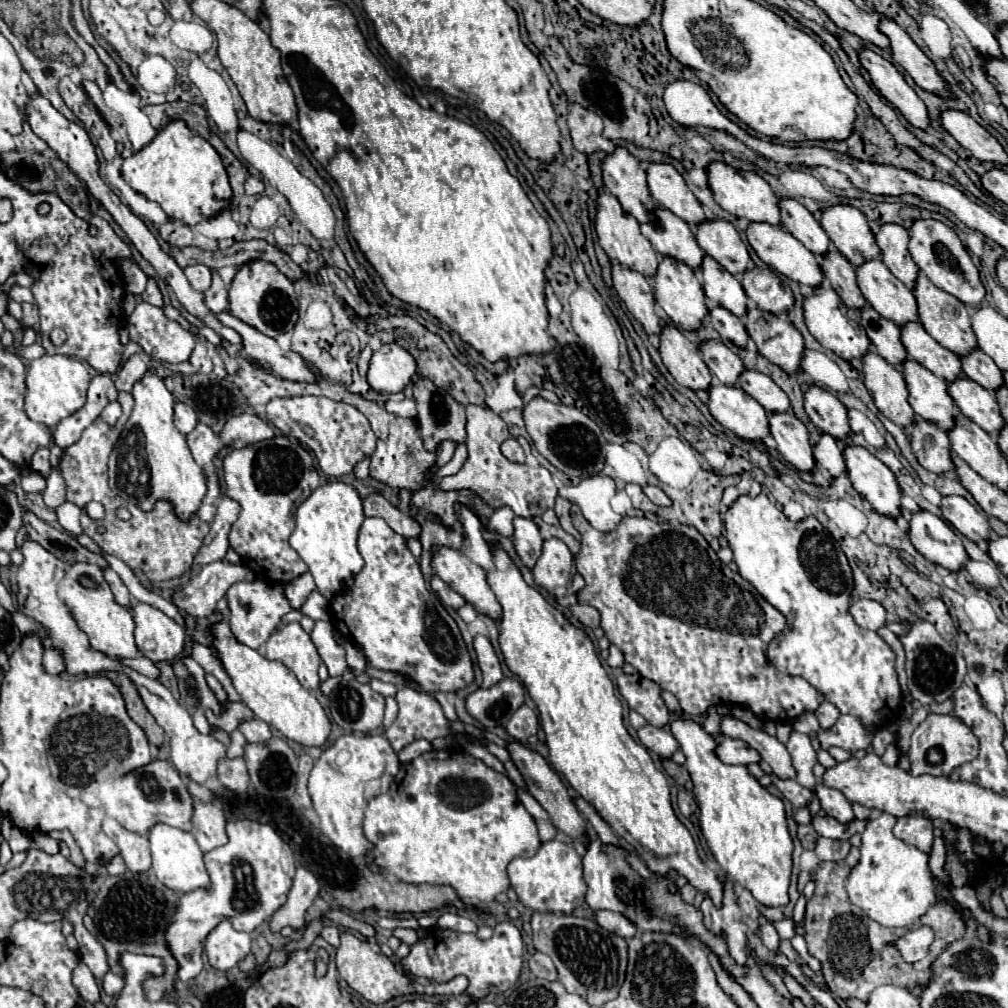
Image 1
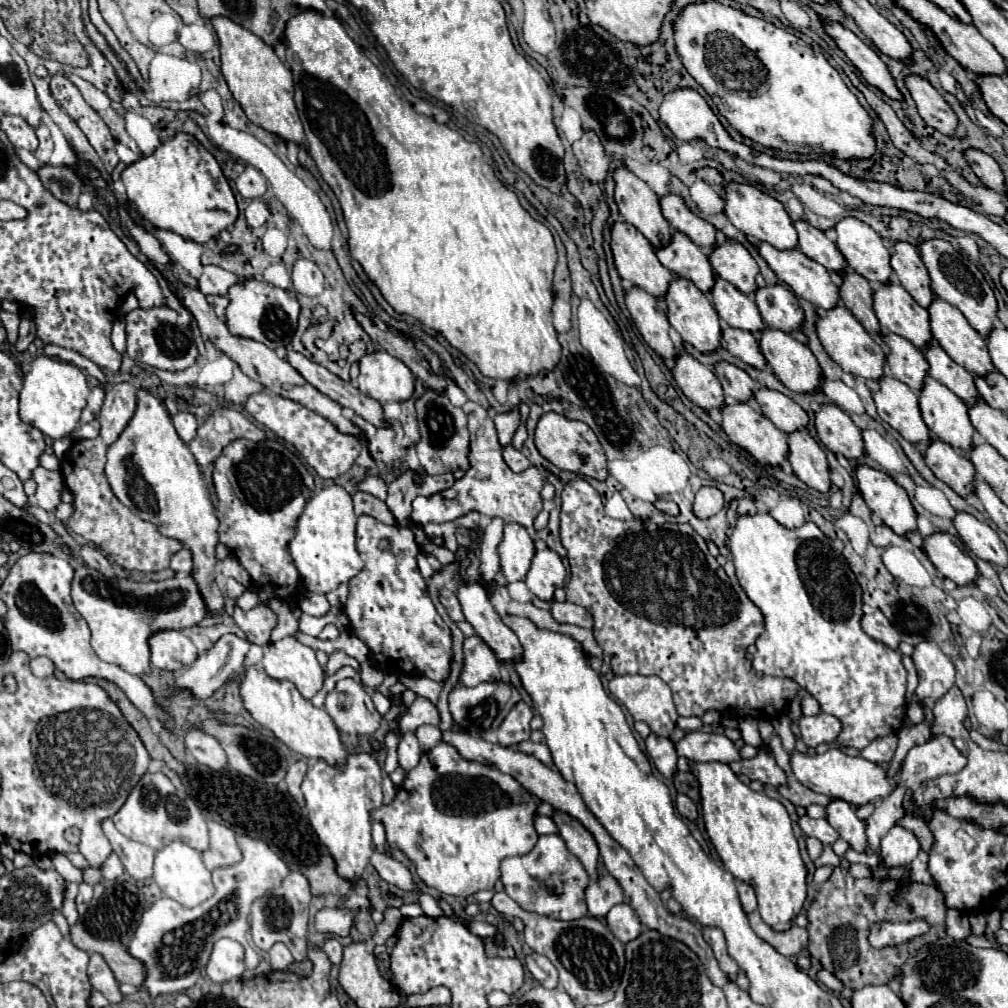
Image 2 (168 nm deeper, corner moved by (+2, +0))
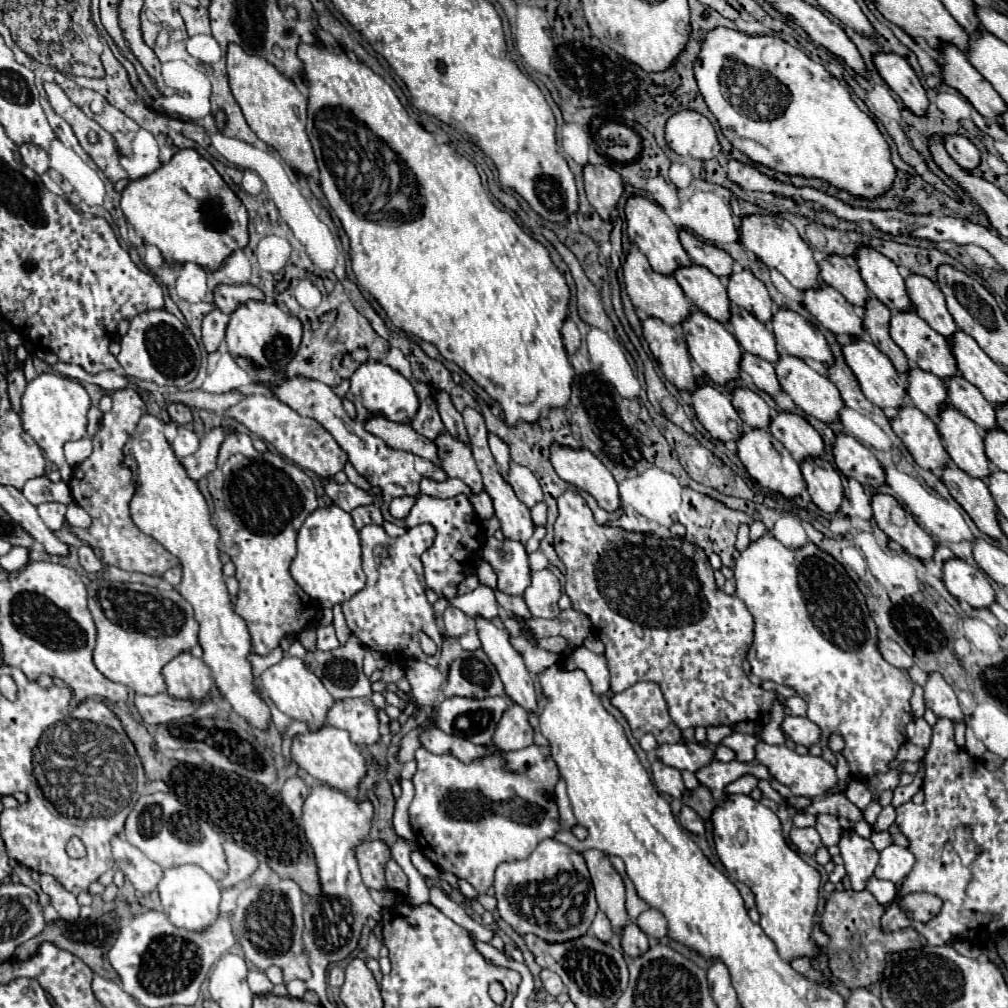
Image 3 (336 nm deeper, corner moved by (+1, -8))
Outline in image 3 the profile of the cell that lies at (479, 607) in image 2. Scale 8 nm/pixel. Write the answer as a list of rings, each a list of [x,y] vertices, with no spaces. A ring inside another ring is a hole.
[[[481,615],[475,617],[475,627],[481,639],[483,651],[495,665],[505,685],[507,697],[527,711],[537,711],[539,705],[537,705],[537,695],[533,687],[533,677],[527,671],[523,657],[513,649],[505,629],[497,627],[491,619],[485,619]]]

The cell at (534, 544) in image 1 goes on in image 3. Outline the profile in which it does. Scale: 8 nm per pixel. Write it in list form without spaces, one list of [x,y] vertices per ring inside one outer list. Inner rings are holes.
[[[489,537],[487,543],[483,545],[483,559],[495,569],[497,579],[499,579],[499,591],[503,591],[507,595],[523,595],[523,591],[529,587],[531,569],[529,569],[525,545],[521,541],[513,541],[513,539],[497,541],[495,537]]]

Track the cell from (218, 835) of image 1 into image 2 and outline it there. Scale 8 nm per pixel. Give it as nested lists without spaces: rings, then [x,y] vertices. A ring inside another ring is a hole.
[[[208,821],[208,829],[210,829],[210,849],[202,853],[204,865],[210,871],[236,865],[240,861],[240,847],[236,845],[234,831],[216,821]]]

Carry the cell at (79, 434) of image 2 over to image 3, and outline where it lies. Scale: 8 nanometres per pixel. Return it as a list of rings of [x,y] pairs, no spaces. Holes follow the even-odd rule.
[[[83,437],[79,441],[65,445],[65,459],[69,465],[79,465],[81,461],[85,461],[91,455],[91,451],[93,451],[93,441]]]

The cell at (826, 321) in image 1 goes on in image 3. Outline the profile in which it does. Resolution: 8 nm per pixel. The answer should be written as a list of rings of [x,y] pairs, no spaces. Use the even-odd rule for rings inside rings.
[[[853,337],[851,343],[843,345],[843,357],[845,363],[851,367],[851,371],[855,373],[861,391],[865,393],[865,397],[875,403],[877,407],[885,409],[885,407],[901,407],[905,403],[905,383],[901,379],[901,375],[895,371],[893,363],[889,361],[889,357],[885,357],[871,341],[867,341],[865,337]]]

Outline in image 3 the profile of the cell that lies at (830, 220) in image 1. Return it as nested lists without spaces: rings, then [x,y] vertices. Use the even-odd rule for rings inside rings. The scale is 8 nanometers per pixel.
[[[859,245],[855,249],[855,261],[867,289],[889,307],[891,313],[897,309],[909,309],[909,295],[905,281],[897,271],[897,265],[873,247]]]

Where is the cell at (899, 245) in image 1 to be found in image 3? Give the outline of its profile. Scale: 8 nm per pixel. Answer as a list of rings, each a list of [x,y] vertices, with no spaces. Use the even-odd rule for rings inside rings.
[[[917,273],[905,277],[905,285],[913,311],[937,333],[941,333],[943,337],[951,337],[957,331],[957,325],[945,307],[945,297],[939,287],[931,279]]]

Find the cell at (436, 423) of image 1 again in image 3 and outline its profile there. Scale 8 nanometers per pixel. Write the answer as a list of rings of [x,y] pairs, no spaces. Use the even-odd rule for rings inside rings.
[[[443,431],[437,435],[437,439],[433,441],[437,445],[437,465],[447,473],[447,477],[451,479],[461,479],[463,483],[467,483],[475,493],[483,491],[483,483],[481,483],[481,473],[475,465],[471,447],[459,439],[455,439],[451,433]]]

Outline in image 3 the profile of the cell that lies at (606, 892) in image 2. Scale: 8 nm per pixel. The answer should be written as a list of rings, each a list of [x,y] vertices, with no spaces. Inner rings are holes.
[[[597,911],[591,927],[589,927],[589,933],[593,933],[595,937],[599,937],[601,941],[609,941],[611,935],[613,935],[613,927],[611,927],[611,921],[607,919],[607,915],[603,911]]]

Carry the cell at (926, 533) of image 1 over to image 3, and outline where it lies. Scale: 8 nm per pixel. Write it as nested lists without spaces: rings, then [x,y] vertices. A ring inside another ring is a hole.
[[[959,557],[943,563],[943,583],[953,597],[969,603],[971,607],[989,607],[995,601],[987,575]]]

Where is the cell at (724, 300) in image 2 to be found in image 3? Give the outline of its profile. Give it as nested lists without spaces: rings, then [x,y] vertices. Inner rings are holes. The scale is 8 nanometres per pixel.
[[[731,303],[729,329],[733,331],[735,339],[747,353],[763,357],[771,363],[777,361],[779,353],[775,349],[777,345],[775,345],[775,337],[771,329],[765,323],[761,323],[755,315],[751,315],[749,311],[737,307],[735,303]]]

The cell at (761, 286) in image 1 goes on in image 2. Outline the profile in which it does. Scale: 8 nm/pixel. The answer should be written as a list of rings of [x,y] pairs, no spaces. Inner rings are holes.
[[[766,285],[756,291],[754,299],[766,327],[772,327],[784,333],[794,333],[802,329],[804,313],[800,311],[798,299],[792,291],[780,285]]]

